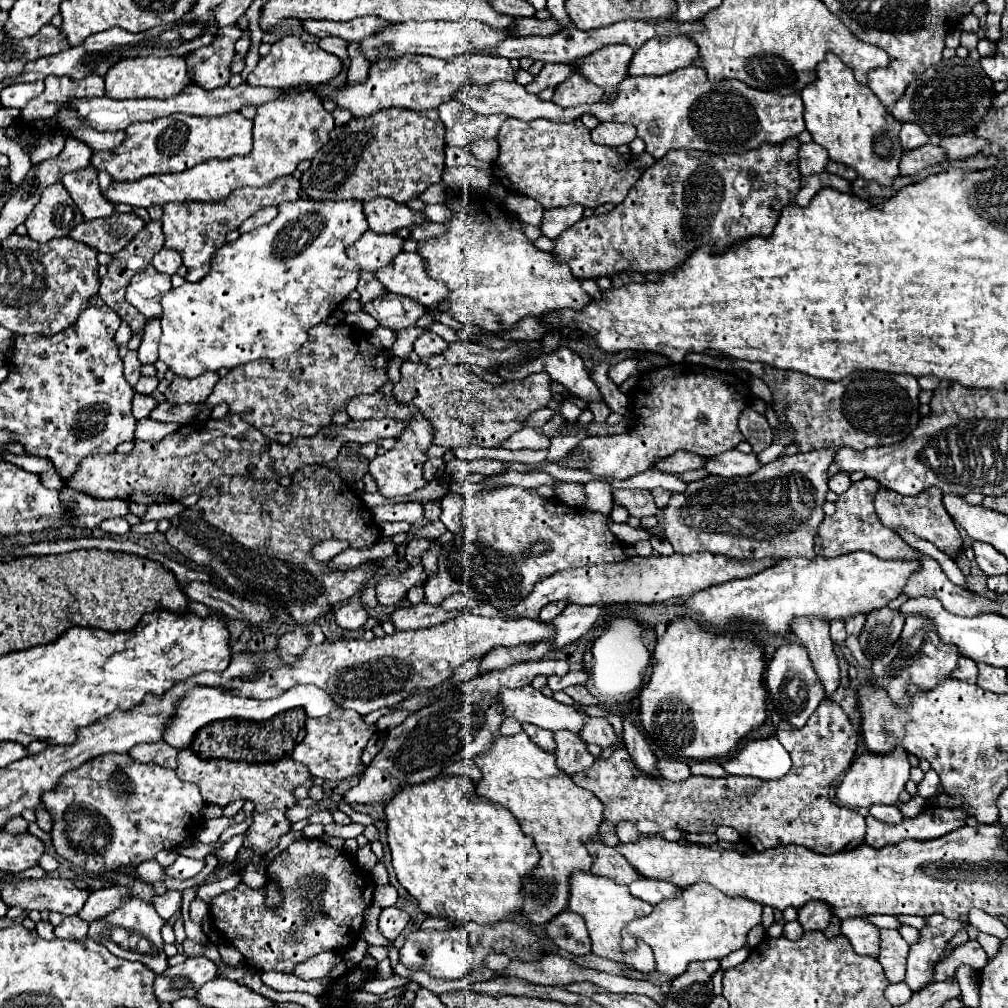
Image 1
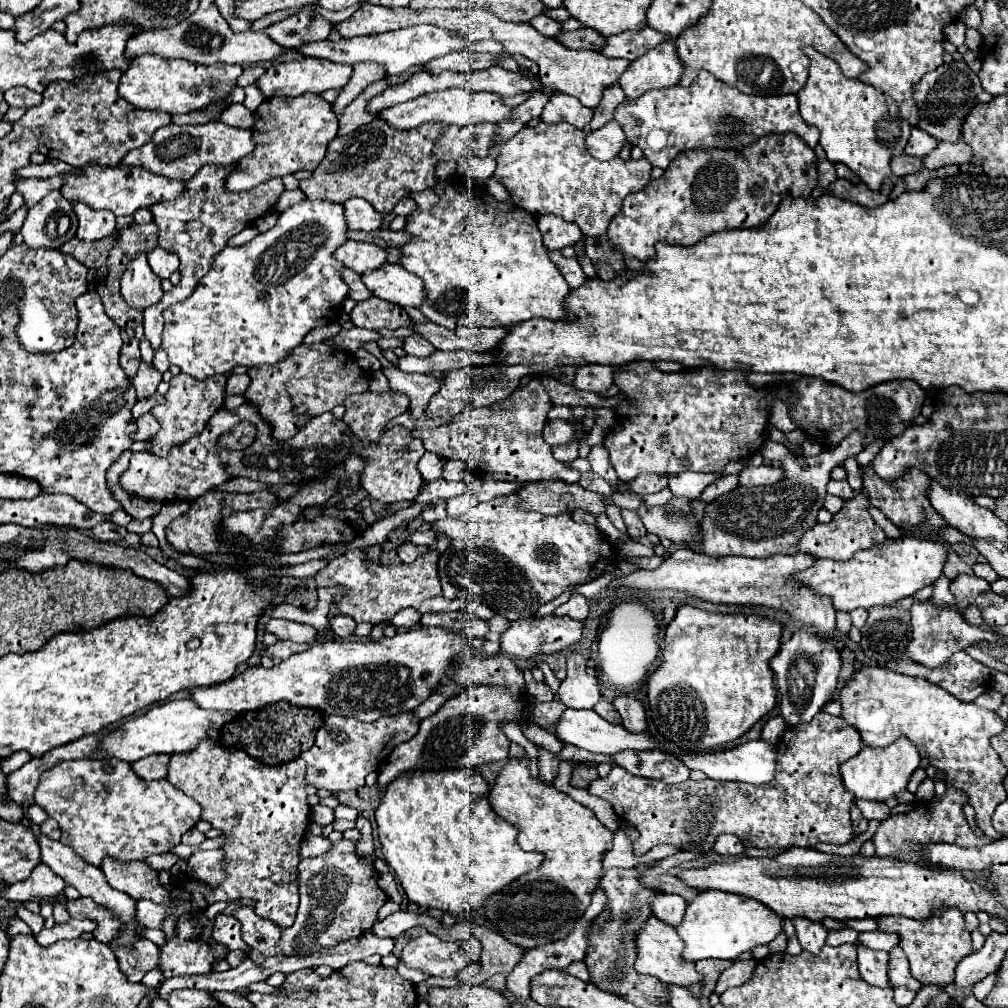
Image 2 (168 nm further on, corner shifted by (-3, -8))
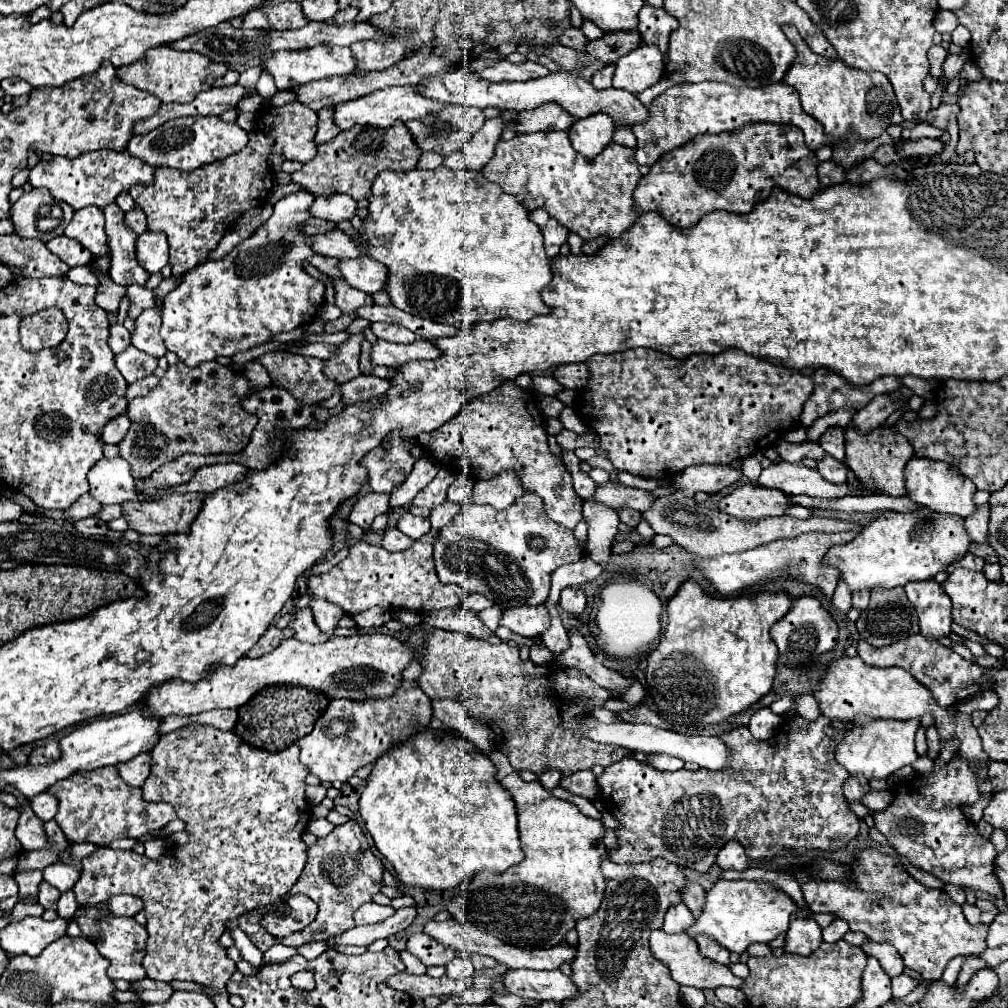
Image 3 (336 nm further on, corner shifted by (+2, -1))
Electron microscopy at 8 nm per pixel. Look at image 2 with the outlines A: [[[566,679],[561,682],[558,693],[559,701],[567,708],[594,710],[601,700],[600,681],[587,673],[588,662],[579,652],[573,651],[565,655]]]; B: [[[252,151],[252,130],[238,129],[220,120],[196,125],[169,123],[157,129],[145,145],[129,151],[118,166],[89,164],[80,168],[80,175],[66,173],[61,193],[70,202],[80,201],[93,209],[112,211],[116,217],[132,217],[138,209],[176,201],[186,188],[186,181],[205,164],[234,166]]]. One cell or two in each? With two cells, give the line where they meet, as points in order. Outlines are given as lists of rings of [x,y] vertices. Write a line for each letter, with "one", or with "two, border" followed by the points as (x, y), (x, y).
A: one
B: two, border (117, 166), (139, 166), (155, 174), (185, 182)

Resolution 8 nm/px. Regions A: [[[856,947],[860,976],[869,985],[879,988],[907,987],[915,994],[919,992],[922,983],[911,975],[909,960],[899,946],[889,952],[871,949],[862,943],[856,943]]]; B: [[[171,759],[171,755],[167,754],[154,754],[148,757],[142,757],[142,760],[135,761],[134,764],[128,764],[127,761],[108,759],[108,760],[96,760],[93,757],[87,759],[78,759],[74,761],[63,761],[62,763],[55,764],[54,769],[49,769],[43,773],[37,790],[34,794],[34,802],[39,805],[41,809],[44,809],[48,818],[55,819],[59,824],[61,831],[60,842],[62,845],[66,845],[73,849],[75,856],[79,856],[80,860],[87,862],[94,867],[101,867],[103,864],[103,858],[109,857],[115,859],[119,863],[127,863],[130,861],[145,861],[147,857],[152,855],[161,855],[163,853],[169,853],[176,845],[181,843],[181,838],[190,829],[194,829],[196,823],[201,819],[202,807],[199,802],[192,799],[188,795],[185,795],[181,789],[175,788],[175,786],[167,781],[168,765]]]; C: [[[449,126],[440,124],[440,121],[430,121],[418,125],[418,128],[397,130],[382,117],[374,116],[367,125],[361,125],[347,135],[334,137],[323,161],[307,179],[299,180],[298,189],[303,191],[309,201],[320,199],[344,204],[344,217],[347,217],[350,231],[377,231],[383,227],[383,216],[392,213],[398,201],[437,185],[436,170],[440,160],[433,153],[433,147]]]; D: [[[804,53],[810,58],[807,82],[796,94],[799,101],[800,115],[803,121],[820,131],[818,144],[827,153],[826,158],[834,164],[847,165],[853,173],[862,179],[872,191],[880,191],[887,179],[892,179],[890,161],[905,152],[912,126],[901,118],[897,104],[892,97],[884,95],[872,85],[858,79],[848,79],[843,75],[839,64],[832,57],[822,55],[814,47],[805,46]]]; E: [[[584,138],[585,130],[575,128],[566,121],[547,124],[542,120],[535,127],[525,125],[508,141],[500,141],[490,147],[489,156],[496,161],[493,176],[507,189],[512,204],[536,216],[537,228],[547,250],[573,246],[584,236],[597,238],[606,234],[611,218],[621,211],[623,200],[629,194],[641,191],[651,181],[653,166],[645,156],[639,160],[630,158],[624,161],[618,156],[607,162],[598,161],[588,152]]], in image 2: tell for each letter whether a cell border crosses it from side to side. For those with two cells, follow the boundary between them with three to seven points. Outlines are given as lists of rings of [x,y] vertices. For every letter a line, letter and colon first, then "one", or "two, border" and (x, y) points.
A: two, border (889, 952), (887, 978), (890, 985)
B: two, border (131, 764), (130, 767), (144, 780), (165, 778)
C: two, border (344, 204), (351, 198), (360, 197), (384, 215)
D: one
E: two, border (536, 218), (547, 213), (559, 214), (564, 219), (575, 223), (584, 235)

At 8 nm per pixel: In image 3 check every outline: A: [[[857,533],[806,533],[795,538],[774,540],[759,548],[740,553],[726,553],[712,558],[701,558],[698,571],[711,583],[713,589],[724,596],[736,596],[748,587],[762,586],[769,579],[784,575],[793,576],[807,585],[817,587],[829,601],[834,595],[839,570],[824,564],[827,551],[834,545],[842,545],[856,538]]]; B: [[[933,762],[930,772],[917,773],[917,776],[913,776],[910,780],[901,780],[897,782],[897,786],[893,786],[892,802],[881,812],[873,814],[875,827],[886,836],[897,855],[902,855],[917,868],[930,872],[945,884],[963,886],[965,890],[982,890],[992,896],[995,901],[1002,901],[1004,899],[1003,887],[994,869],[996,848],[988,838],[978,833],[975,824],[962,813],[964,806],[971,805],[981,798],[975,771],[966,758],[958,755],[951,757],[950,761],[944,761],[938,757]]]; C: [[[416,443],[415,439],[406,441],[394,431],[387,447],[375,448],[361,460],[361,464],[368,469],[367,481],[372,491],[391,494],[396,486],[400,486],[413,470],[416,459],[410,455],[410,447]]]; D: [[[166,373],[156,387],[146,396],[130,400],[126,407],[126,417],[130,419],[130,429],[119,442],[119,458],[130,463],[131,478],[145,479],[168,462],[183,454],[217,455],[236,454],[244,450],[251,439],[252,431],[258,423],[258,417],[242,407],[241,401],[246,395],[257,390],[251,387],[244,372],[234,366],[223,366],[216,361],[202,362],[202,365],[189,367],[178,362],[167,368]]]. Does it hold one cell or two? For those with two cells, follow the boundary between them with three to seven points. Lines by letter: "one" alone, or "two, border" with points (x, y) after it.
A: one
B: one
C: one
D: one

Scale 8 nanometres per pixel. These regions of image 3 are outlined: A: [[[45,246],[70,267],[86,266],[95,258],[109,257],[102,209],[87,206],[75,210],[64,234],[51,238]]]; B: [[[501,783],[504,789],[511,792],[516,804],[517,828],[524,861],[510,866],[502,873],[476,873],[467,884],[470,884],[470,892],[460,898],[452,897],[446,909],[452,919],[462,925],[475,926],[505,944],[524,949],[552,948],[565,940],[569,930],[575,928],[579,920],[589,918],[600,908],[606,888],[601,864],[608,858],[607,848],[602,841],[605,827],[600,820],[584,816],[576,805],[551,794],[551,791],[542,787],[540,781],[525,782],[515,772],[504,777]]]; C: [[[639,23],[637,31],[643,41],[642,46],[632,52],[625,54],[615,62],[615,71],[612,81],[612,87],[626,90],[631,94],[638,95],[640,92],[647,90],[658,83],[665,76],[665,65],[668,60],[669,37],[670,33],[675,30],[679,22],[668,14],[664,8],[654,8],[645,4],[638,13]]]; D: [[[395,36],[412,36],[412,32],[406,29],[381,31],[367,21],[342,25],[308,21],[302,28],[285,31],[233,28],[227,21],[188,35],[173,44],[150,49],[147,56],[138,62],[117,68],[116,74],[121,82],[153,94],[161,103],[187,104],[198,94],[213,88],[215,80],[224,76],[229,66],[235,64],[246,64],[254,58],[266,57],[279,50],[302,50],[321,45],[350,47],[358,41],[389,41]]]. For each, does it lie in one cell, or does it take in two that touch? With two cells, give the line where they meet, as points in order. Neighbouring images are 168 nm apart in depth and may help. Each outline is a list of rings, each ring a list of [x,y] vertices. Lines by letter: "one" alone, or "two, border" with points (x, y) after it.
A: two, border (63, 235), (76, 240), (91, 253), (93, 258)
B: one
C: two, border (643, 44), (655, 45), (665, 62)
D: two, border (169, 46), (181, 50), (198, 51), (211, 60), (221, 61), (228, 66)

